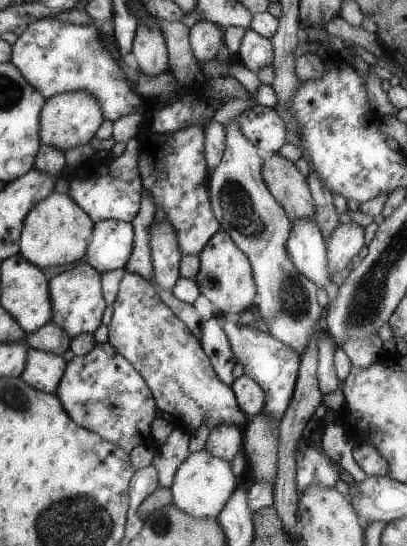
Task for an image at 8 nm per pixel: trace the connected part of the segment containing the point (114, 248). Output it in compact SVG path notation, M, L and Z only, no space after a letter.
M98 220L88 240L84 260L97 272L123 268L132 250L133 225L119 220Z

